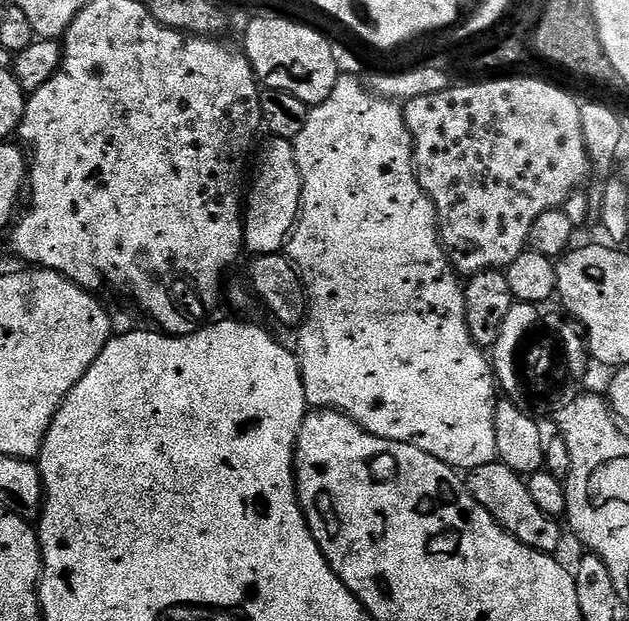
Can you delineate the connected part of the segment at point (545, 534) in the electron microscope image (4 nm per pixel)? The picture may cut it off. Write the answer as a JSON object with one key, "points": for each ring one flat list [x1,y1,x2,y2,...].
{"points":[[498,460,491,464,483,464,483,468,468,471,467,485,471,496,475,496,475,500,479,500,479,504,483,504,483,508,487,508,487,512,491,512,491,516,495,516,497,523,507,532,511,532,515,540,527,544,527,548,535,548,544,554,558,553,557,549,561,546,562,523,547,516,547,512,542,512,535,505,529,491,529,483,522,475,507,468,507,464]]}

